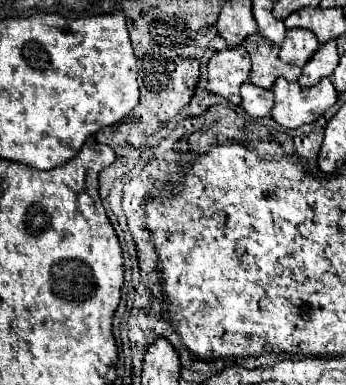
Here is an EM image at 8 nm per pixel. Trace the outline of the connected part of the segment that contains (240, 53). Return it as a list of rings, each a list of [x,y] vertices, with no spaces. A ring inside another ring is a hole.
[[[244,46],[214,52],[208,62],[208,92],[224,96],[232,104],[240,104],[240,86],[250,74],[250,54]]]

